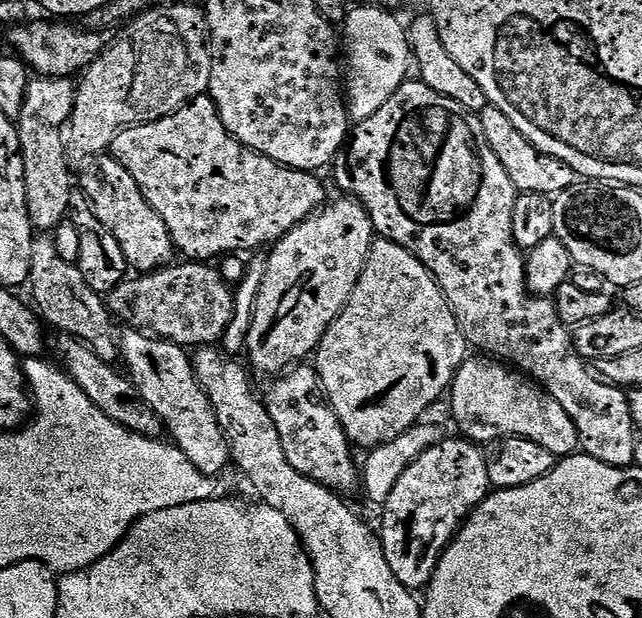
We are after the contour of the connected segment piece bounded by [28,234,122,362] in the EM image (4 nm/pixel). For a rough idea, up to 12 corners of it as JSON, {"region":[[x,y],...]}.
{"region":[[51,235],[32,241],[28,284],[45,325],[109,362],[122,332]]}

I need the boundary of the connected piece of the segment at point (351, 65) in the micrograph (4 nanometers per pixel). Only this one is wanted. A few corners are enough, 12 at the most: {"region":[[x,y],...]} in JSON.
{"region":[[353,7],[342,25],[348,114],[378,114],[409,79],[405,25]]}

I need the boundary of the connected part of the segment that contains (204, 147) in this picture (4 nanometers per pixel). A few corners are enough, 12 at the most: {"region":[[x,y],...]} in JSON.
{"region":[[207,94],[110,152],[192,262],[267,249],[319,175],[245,148]]}

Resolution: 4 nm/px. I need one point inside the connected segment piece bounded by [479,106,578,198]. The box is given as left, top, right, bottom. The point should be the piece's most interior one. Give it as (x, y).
(532, 171)

